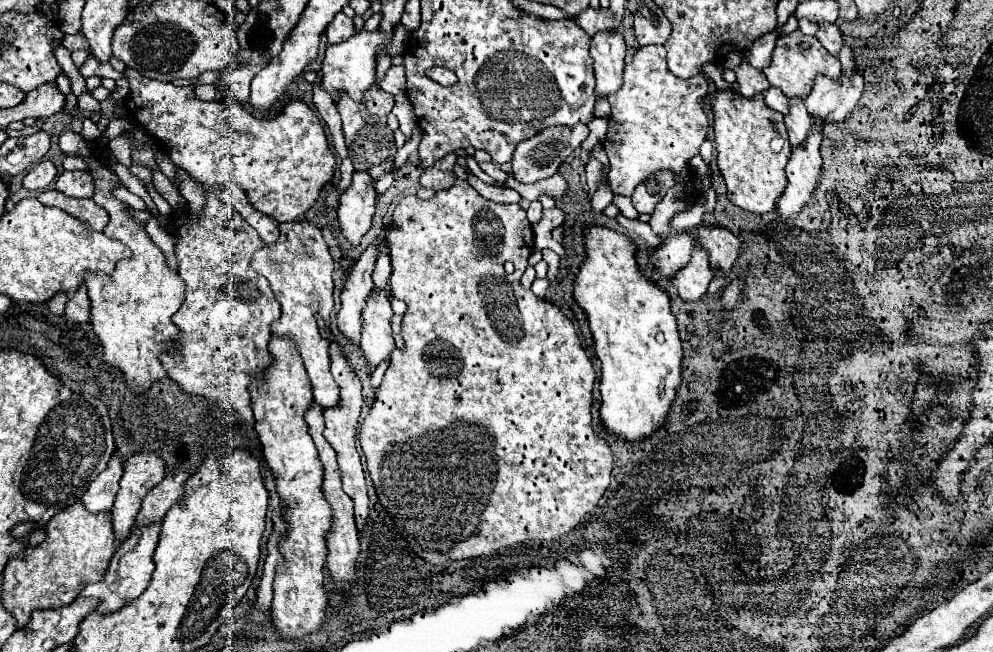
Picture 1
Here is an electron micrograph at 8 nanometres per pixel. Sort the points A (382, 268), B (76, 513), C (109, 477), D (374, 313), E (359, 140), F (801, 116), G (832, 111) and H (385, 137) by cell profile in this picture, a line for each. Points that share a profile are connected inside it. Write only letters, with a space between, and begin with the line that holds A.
A
B
C
D
E H
F
G

